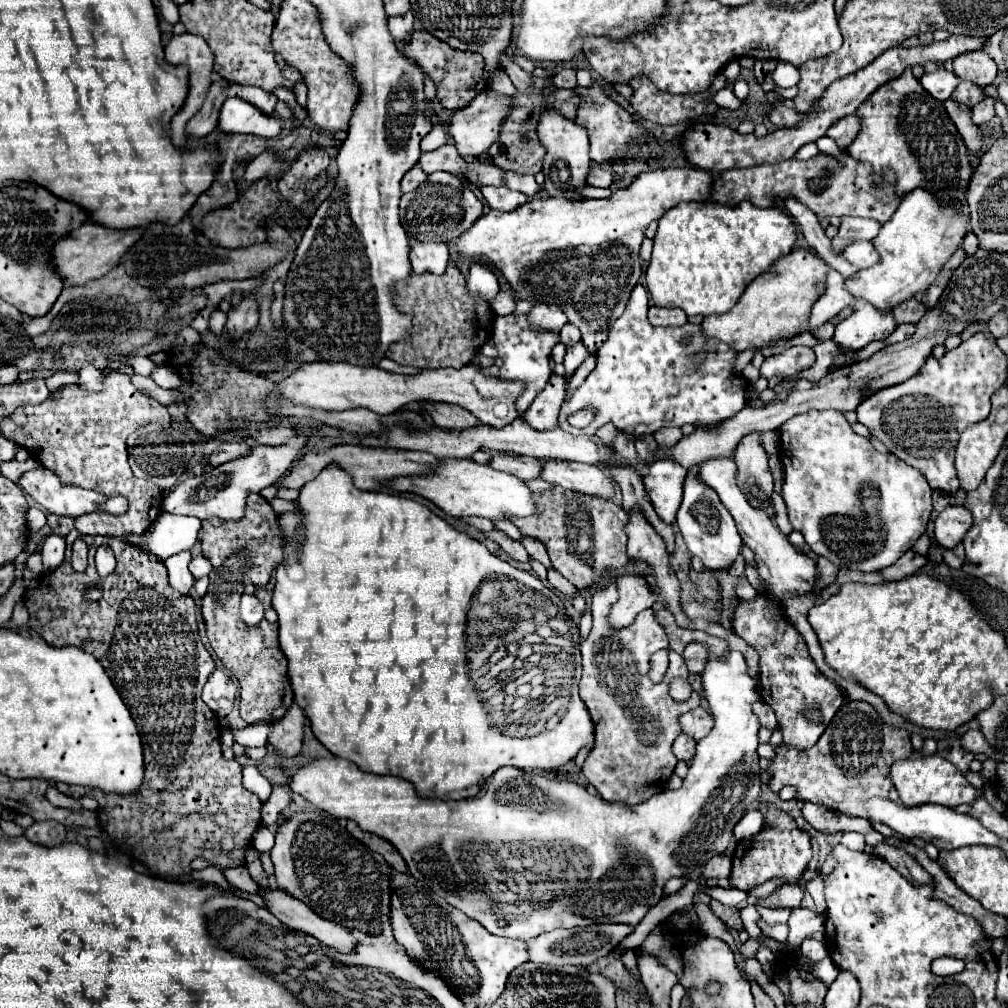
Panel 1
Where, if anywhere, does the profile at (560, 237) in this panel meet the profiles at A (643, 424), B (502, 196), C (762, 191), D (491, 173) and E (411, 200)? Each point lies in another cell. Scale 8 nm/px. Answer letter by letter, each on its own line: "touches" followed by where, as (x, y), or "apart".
A: touches (618, 317)
B: touches (511, 209)
C: touches (711, 185)
D: apart
E: touches (469, 227)

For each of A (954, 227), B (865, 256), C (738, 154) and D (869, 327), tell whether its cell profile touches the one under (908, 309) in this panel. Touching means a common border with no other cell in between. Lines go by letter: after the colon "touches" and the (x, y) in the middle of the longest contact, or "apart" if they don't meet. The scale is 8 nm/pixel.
A: touches (903, 302)
B: apart
C: apart
D: touches (894, 318)

